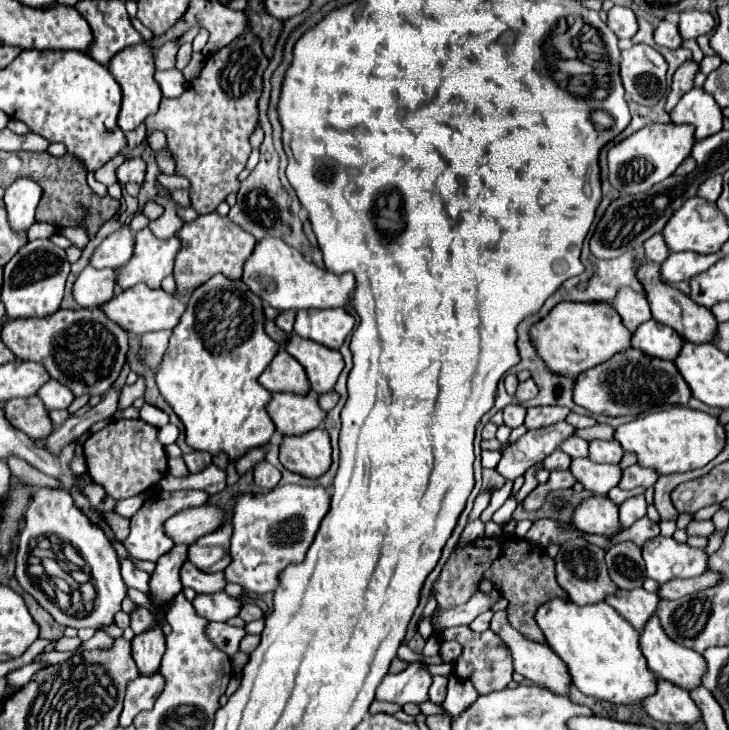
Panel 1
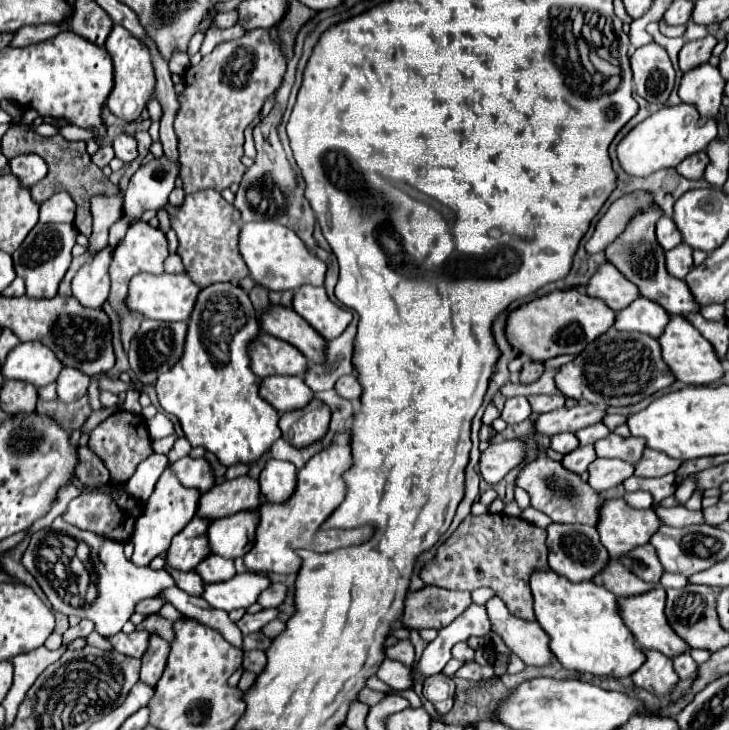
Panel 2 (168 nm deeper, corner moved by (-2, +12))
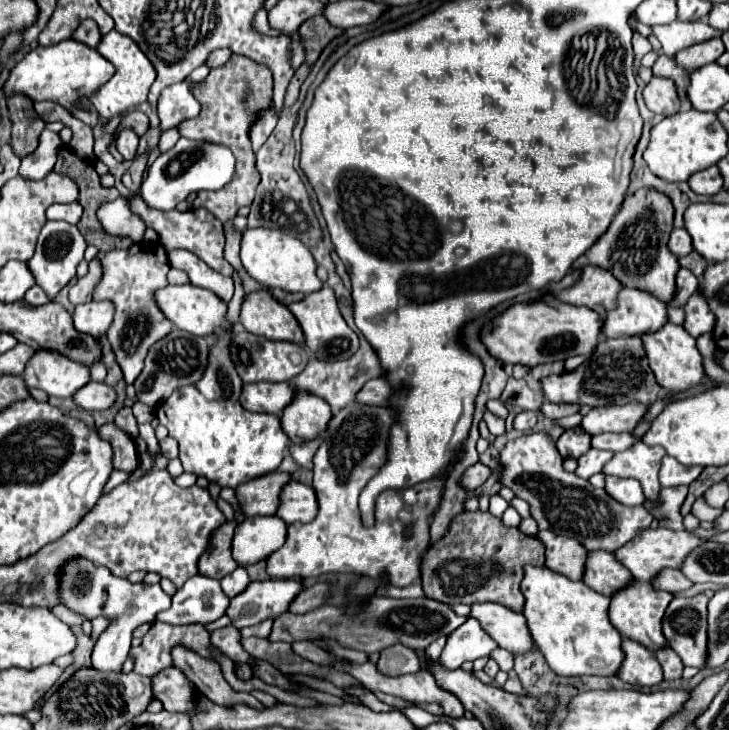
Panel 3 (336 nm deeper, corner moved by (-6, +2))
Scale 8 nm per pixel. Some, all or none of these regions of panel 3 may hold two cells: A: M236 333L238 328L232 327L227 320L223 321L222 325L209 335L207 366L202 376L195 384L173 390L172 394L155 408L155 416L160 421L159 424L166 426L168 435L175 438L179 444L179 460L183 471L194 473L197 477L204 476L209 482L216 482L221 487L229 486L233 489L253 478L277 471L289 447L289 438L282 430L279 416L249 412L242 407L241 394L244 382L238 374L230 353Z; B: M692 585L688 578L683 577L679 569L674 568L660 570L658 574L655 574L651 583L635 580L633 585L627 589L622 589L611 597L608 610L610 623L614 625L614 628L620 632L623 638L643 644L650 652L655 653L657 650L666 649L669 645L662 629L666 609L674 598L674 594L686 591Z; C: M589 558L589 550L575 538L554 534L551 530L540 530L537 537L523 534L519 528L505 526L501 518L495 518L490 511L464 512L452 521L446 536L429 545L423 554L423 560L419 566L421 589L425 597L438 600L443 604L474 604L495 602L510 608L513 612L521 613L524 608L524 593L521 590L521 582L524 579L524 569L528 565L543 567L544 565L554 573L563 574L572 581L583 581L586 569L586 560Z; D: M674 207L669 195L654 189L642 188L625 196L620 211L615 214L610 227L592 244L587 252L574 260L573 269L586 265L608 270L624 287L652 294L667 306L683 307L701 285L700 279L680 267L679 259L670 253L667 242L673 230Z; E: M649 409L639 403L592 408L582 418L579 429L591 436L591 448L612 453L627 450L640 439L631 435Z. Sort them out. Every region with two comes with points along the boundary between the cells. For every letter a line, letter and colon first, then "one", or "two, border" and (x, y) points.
A: one
B: two, border (651, 583), (655, 589), (668, 591), (672, 595)
C: two, border (537, 536), (543, 543), (545, 564)
D: two, border (680, 267), (675, 274), (676, 291), (671, 301), (672, 305)
E: two, border (630, 433), (628, 431), (602, 432), (596, 433), (591, 437)

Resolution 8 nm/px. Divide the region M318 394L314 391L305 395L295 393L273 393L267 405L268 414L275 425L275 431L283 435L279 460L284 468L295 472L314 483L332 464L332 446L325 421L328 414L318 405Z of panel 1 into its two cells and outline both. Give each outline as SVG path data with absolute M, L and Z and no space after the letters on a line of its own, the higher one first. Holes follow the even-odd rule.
M273 393L267 405L275 431L283 436L299 436L326 427L328 414L318 405L318 394Z
M326 427L299 436L283 436L279 460L284 468L314 483L332 464L332 446Z

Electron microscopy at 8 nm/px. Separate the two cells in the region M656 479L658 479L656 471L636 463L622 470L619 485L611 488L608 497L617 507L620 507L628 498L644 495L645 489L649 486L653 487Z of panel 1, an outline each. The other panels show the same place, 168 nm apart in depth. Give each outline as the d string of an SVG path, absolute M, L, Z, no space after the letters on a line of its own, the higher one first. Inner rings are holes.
M636 463L622 470L621 480L617 487L622 490L633 490L637 487L647 489L649 486L654 486L656 479L658 479L656 471Z
M614 487L608 492L608 497L612 499L612 502L614 502L617 507L620 507L628 498L636 495L644 495L644 491L645 489L643 489L643 487L633 488L633 490L622 490L621 488Z

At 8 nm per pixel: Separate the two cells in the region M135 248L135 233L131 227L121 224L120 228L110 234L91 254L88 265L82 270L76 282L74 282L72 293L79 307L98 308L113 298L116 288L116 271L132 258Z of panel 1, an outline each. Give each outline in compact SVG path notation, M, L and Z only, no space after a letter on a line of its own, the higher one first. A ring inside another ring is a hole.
M121 224L120 228L110 234L91 254L88 265L92 268L118 269L132 258L135 248L135 233L131 227Z
M86 265L76 282L72 293L79 307L98 308L113 298L116 288L116 271L113 268L92 268Z

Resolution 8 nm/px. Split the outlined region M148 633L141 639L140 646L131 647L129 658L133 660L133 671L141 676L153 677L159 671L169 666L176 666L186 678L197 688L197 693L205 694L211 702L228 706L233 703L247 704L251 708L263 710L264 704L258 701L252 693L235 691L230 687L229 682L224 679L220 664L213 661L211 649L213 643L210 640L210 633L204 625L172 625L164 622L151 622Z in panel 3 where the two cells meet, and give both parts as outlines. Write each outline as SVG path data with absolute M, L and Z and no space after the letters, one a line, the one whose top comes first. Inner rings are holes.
M157 621L151 622L151 624L148 633L141 639L140 646L131 647L129 651L129 658L133 660L133 671L136 674L153 677L159 671L172 666L170 651L176 645L188 646L203 658L213 659L213 654L211 654L213 643L211 643L210 633L206 631L204 625L172 625Z
M176 645L170 651L172 663L182 670L186 678L197 688L197 693L205 694L211 702L228 706L233 703L247 704L251 708L263 710L264 704L252 693L235 691L224 679L220 664L213 659L203 658L188 646Z

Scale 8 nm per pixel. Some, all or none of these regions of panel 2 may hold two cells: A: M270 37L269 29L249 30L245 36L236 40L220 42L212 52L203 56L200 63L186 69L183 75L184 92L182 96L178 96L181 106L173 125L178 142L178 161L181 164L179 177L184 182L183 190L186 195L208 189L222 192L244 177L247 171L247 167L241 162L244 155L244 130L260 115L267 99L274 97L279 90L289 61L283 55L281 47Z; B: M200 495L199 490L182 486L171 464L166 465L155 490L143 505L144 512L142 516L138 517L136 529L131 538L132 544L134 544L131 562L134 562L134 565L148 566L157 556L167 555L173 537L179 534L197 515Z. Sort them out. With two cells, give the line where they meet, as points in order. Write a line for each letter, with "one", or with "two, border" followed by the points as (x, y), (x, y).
A: one
B: one

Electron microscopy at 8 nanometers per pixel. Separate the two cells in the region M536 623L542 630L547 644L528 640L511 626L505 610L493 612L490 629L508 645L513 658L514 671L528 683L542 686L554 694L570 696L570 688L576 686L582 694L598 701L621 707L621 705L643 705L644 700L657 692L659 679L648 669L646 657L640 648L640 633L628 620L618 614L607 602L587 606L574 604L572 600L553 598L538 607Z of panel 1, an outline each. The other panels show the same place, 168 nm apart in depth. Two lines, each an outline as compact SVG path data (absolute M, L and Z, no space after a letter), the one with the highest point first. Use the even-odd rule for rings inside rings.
M553 598L538 607L535 618L547 645L568 665L572 684L582 694L621 707L621 705L643 705L644 700L657 692L659 679L648 669L646 657L640 648L640 633L607 602L580 606L569 599Z
M505 610L493 612L490 629L500 637L504 644L508 645L509 652L511 652L513 658L513 668L518 675L521 675L528 683L547 688L554 694L570 696L570 688L573 685L572 675L569 675L568 665L553 652L550 646L528 640L523 634L517 632L509 623Z

